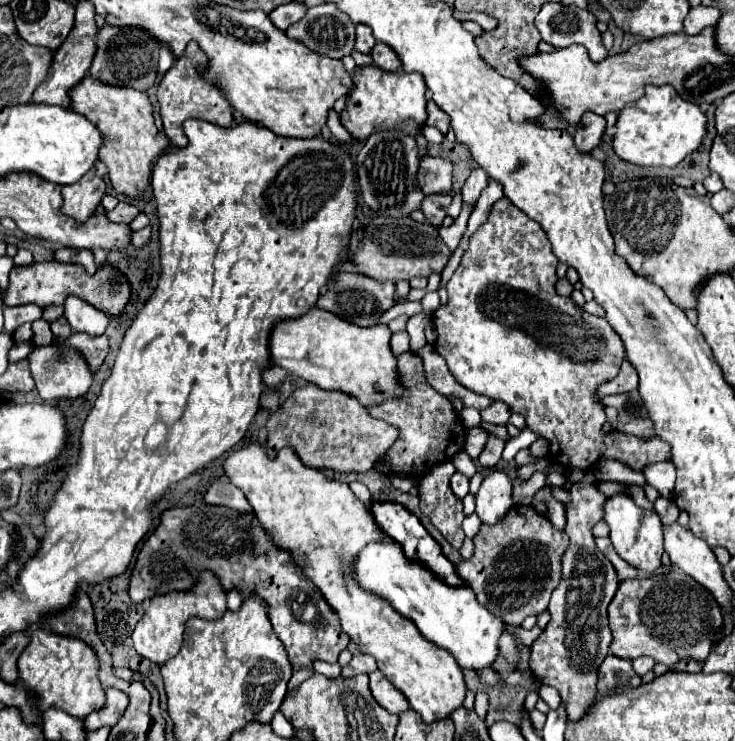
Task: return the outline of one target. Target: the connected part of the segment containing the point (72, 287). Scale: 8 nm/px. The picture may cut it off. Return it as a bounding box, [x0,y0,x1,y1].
[4,262,130,316]

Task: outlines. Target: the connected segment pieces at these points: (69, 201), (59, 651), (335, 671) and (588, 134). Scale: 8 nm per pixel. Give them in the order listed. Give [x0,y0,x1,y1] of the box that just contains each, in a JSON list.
[[62,170,104,222],[18,628,104,718],[314,660,340,676],[572,112,606,152]]

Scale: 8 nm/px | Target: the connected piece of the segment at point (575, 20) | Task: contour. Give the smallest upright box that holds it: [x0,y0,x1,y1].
[536,2,606,62]

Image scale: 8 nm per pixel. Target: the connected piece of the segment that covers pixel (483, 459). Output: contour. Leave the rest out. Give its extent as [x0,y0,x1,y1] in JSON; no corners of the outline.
[480,436,504,468]

